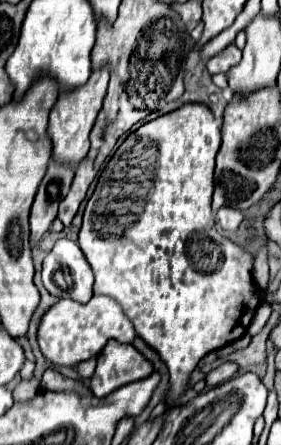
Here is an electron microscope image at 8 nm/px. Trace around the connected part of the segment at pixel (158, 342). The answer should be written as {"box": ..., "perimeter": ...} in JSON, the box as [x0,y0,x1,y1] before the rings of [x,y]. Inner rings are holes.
{"box":[78,103,260,401],"perimeter":[[[188,103],[182,105],[176,111],[164,113],[162,117],[156,117],[154,121],[148,121],[144,125],[140,125],[134,133],[130,133],[124,143],[116,149],[116,153],[112,155],[112,159],[108,161],[106,169],[102,171],[98,185],[86,205],[84,211],[84,223],[80,229],[80,237],[78,237],[78,245],[84,251],[92,271],[94,271],[94,295],[108,295],[112,299],[118,301],[118,305],[124,309],[126,317],[132,321],[136,333],[160,353],[160,359],[166,363],[168,373],[170,373],[170,381],[168,381],[168,389],[164,393],[164,401],[178,401],[186,391],[188,391],[188,379],[192,375],[192,371],[196,369],[198,361],[210,353],[216,351],[228,343],[232,343],[236,337],[244,335],[246,327],[240,323],[242,315],[250,309],[250,319],[254,315],[254,309],[258,307],[260,299],[254,293],[254,285],[252,285],[252,255],[248,251],[244,251],[224,239],[216,229],[214,229],[214,217],[210,211],[210,201],[212,201],[212,189],[214,189],[214,170],[216,153],[220,149],[220,127],[216,125],[216,119],[212,115],[212,111],[208,107],[202,107],[202,103]]]}

